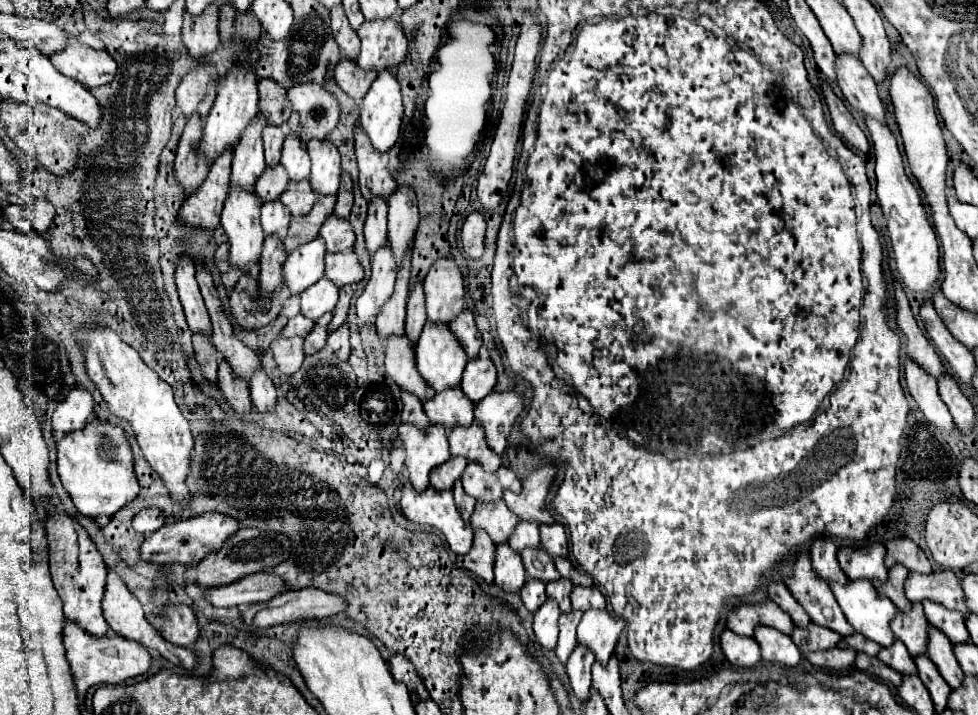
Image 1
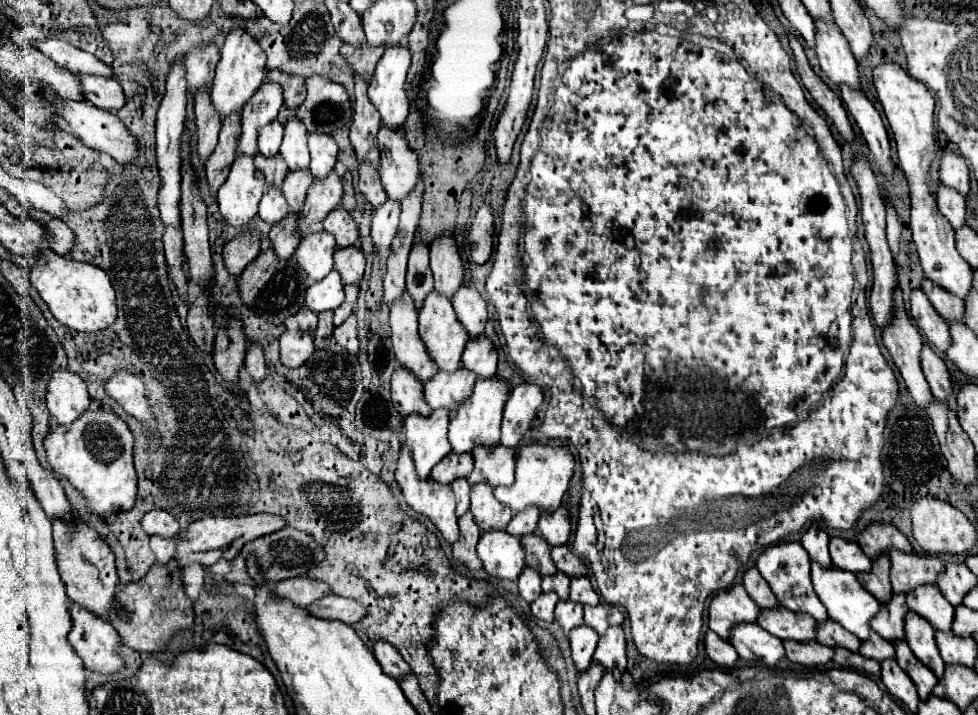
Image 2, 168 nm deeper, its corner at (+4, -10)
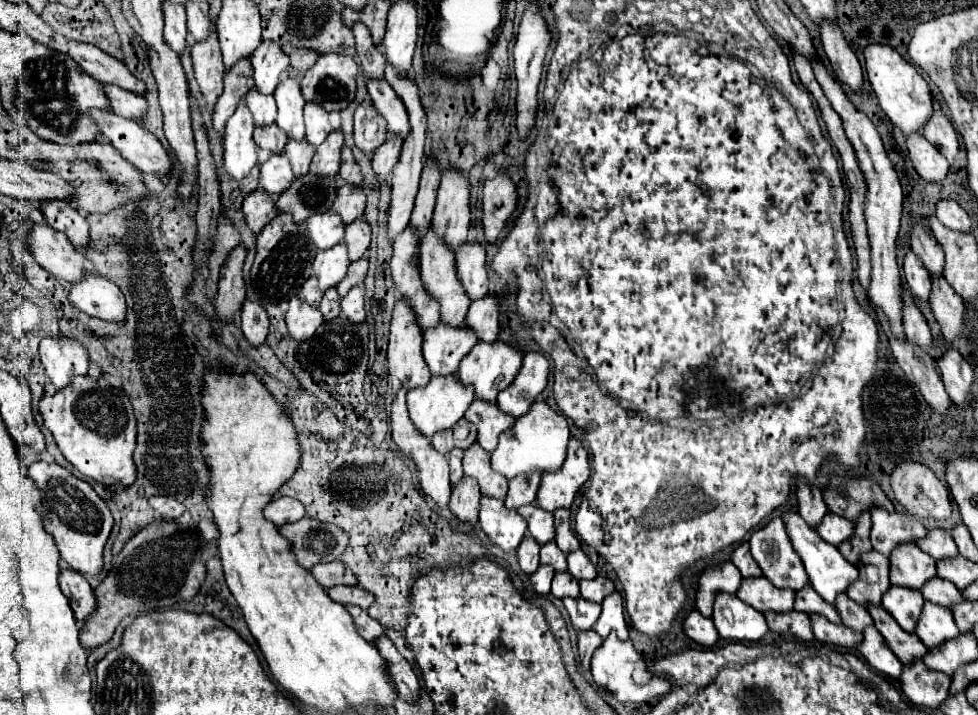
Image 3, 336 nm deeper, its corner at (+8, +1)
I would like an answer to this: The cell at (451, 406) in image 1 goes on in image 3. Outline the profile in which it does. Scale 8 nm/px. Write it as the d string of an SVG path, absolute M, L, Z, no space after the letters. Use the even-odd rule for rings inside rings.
M439 323L423 335L423 357L431 375L455 375L461 359L475 347L477 337L467 327L447 327Z

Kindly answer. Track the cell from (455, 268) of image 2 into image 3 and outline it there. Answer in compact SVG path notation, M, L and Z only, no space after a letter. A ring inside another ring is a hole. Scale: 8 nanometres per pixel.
M445 171L441 177L435 213L431 229L445 247L453 253L465 243L469 229L469 183L467 177L457 175L455 171Z

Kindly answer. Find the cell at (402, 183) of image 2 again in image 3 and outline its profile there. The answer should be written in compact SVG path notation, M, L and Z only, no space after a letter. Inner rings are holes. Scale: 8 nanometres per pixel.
M371 79L367 83L367 91L375 109L379 111L379 115L383 115L387 123L387 139L405 141L411 127L403 101L395 95L395 91L389 87L385 79Z

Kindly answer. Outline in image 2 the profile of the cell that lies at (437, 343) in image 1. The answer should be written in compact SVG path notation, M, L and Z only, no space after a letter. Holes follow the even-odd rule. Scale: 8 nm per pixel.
M435 290L427 294L427 298L423 300L423 306L419 310L419 334L421 334L429 354L435 358L439 370L457 370L461 366L461 356L463 356L463 348L469 340L469 334L463 328L463 324L459 324L455 310L451 306L451 298L447 298L445 294L439 294Z

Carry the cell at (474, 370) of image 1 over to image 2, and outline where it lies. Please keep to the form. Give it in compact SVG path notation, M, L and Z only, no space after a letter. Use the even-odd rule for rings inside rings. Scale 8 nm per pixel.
M471 338L463 352L463 366L473 370L477 376L493 376L497 370L497 350L493 342L485 338Z

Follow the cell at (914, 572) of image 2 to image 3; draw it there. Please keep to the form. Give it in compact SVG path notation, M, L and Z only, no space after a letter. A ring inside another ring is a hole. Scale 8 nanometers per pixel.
M871 509L871 543L881 555L891 557L891 551L901 543L917 543L927 535L923 523L903 513L887 513L885 509Z

